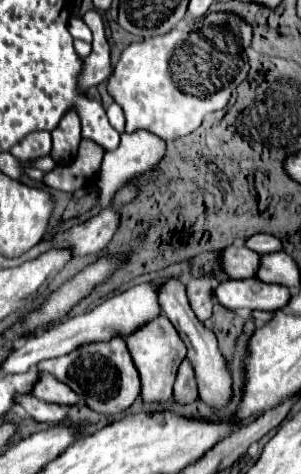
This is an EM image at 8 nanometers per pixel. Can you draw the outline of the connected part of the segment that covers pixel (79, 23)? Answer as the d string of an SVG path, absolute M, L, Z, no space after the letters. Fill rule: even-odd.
M70 18L68 30L74 39L83 40L88 43L92 42L92 32L90 28L84 24L82 18Z

